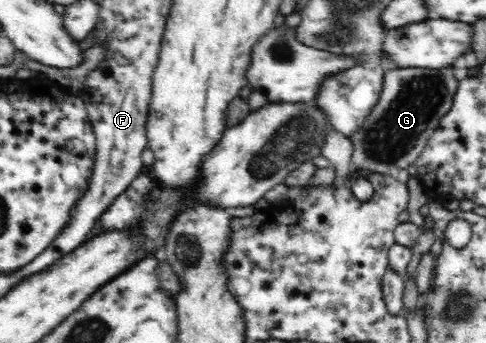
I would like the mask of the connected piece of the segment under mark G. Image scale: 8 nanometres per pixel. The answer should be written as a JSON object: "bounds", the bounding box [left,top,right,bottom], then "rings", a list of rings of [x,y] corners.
{"bounds":[348,65,459,174],"rings":[[[452,65],[438,70],[430,70],[430,67],[422,67],[422,70],[388,67],[376,106],[362,126],[348,136],[353,144],[352,169],[391,174],[414,163],[427,148],[440,118],[451,108],[459,86],[452,69]]]}

